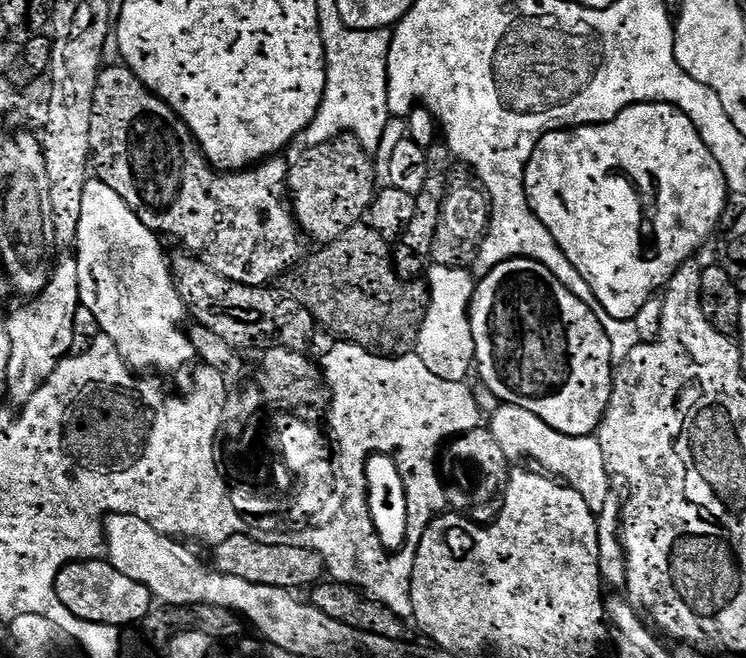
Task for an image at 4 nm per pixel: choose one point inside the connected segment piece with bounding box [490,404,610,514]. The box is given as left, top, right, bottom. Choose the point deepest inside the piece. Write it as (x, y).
(577, 461)

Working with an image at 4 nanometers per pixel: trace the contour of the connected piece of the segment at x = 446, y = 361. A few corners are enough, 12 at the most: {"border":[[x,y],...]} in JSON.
{"border":[[464,268],[427,269],[428,309],[414,352],[463,384],[476,359]]}

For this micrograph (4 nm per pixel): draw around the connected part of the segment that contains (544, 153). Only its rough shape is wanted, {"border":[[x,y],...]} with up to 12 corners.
{"border":[[694,122],[544,133],[528,205],[612,320],[717,231]]}

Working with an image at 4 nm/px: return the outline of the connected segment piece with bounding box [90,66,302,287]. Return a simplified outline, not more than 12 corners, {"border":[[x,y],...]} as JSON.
{"border":[[126,66],[94,86],[90,164],[209,270],[301,259],[289,161],[222,172]]}

